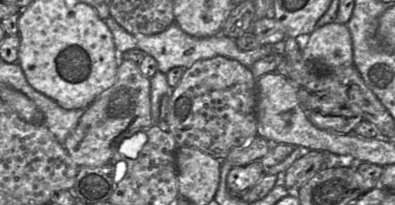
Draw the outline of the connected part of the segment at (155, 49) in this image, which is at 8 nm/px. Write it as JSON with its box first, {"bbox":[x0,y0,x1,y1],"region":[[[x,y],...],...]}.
{"bbox":[104,17,283,124],"region":[[[112,17],[104,20],[107,27],[112,33],[115,47],[119,53],[124,53],[130,49],[140,49],[147,55],[152,56],[158,63],[157,73],[149,78],[151,86],[150,102],[153,124],[158,122],[160,116],[161,99],[170,95],[171,88],[168,85],[166,73],[174,67],[190,68],[195,62],[205,59],[210,59],[216,56],[224,56],[238,61],[242,65],[250,68],[256,61],[267,57],[273,53],[283,53],[282,44],[278,50],[278,44],[264,45],[253,51],[242,51],[236,44],[236,39],[225,36],[222,33],[204,38],[198,38],[185,33],[175,22],[166,30],[155,35],[134,35],[128,33],[122,28]]]}

